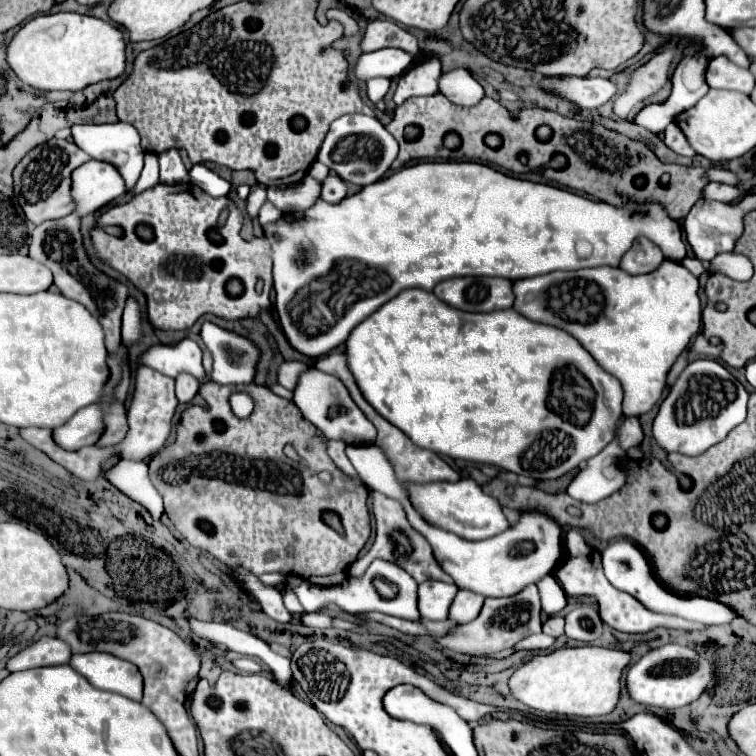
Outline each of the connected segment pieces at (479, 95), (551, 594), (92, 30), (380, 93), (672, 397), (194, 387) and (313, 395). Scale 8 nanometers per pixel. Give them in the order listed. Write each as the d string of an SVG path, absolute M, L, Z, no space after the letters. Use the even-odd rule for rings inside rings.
M463 67L443 73L439 79L439 91L451 103L461 105L461 107L473 107L485 97L481 83L473 77L471 71L463 69Z
M547 575L543 577L539 583L539 593L541 593L541 605L543 605L543 611L547 615L557 615L565 605L567 605L567 597L565 597L565 591L561 589L561 585L557 583L557 579L553 575Z
M49 13L19 29L9 45L7 61L21 81L39 91L79 91L125 73L125 39L115 25L103 19L79 13Z
M375 77L375 79L369 79L367 81L367 95L373 103L377 103L379 100L385 97L385 93L389 91L389 85L391 81L385 79L385 77Z
M697 359L687 365L687 369L679 375L669 395L661 403L653 421L655 441L667 453L683 453L687 457L703 455L709 447L723 441L733 427L745 421L747 399L749 393L745 387L719 361ZM683 409L691 409L695 415L693 421L685 421Z
M179 375L179 379L175 379L175 391L181 403L189 403L197 395L199 383L195 383L195 379L191 379L189 375Z
M307 367L297 381L297 387L293 389L293 403L299 407L303 417L313 423L327 439L341 439L347 445L363 445L375 441L375 427L369 423L369 419L359 411L355 401L351 399L347 387L329 373L323 373L315 367Z

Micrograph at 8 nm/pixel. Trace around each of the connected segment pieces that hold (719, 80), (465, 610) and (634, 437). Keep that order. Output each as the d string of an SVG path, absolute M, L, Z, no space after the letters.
M715 57L707 67L707 83L713 89L733 89L751 93L755 87L755 77L749 69L731 63L727 57Z
M461 589L457 593L453 605L451 605L449 617L455 619L457 623L469 623L469 621L473 621L479 615L479 611L483 607L483 601L485 601L485 595Z
M627 417L623 421L619 439L621 439L621 447L623 449L637 447L643 441L643 429L641 429L641 423L639 423L639 417Z

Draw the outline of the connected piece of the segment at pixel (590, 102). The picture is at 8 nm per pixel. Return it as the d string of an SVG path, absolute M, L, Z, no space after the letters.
M547 77L541 87L555 95L569 99L581 109L595 109L617 95L617 85L611 79L583 79L583 77Z

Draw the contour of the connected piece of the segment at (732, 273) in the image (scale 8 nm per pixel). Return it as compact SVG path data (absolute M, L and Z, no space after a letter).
M729 251L729 253L719 253L710 262L710 272L727 275L735 281L749 281L753 277L753 265L745 255Z

